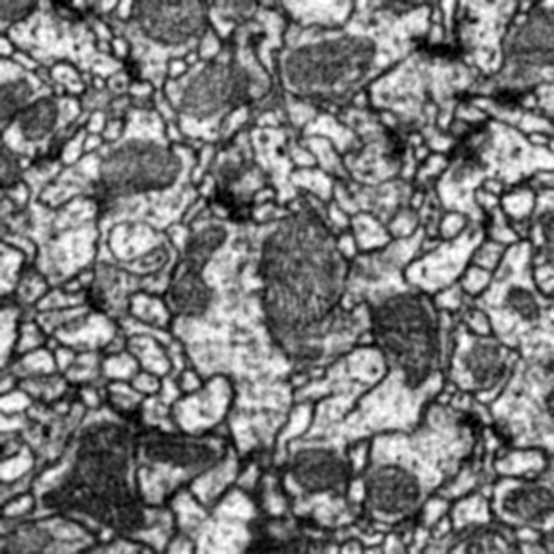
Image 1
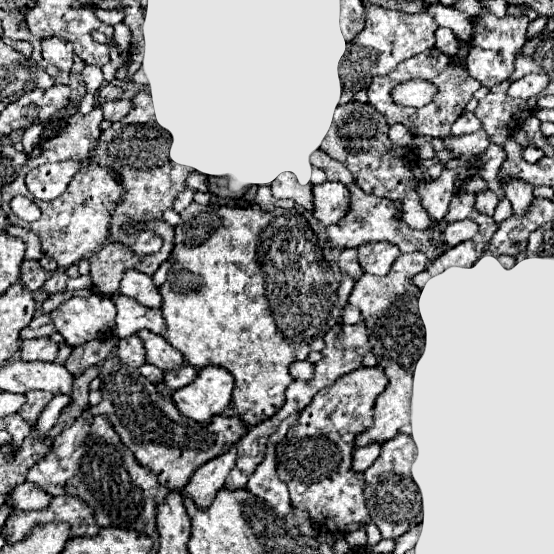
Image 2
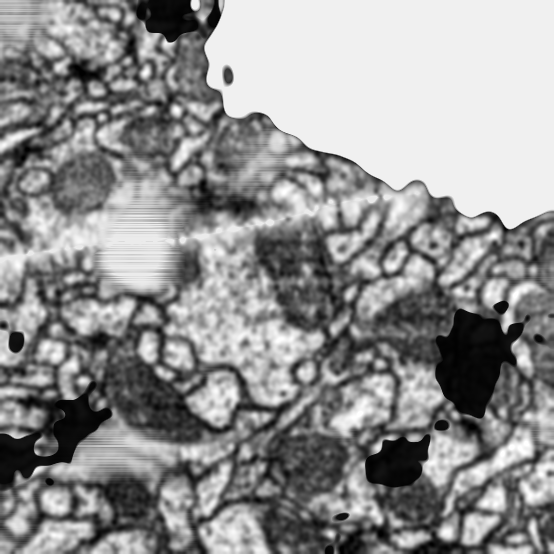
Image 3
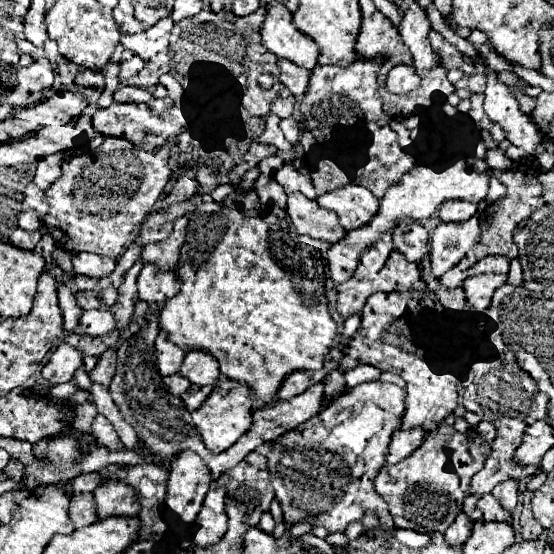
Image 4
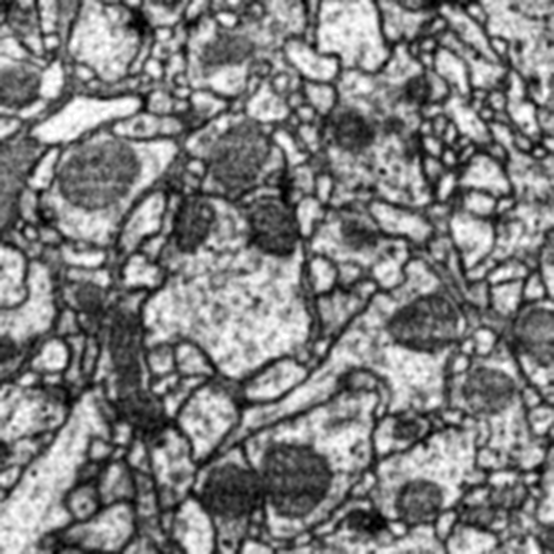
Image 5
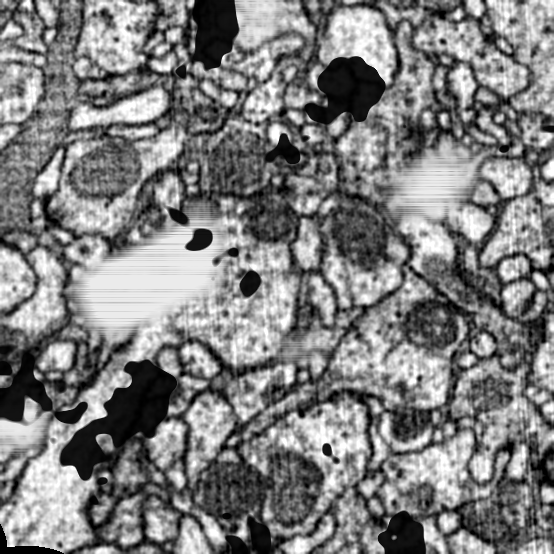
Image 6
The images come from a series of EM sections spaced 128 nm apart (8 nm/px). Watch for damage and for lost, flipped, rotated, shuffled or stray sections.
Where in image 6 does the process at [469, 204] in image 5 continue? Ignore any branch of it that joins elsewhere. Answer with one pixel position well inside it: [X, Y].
[484, 193]

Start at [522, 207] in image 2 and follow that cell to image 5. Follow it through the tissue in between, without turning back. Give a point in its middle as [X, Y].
[456, 107]

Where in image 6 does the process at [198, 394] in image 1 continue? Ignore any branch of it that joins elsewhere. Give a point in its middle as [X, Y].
[211, 420]

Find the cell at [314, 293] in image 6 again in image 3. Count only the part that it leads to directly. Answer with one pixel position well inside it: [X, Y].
[342, 247]

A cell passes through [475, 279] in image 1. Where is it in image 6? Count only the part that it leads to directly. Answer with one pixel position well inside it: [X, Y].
[515, 298]

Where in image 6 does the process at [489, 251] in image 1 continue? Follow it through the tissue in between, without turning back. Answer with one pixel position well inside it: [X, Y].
[512, 269]

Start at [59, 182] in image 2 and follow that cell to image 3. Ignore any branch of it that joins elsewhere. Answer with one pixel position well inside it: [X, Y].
[34, 182]

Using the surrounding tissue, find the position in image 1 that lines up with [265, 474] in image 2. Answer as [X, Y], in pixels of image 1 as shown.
[268, 487]

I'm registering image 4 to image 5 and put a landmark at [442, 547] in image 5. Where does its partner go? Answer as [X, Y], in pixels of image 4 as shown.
[457, 553]

